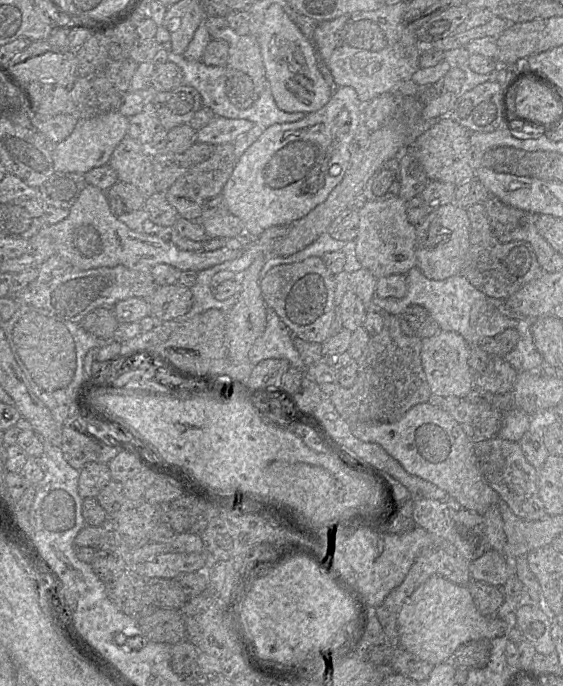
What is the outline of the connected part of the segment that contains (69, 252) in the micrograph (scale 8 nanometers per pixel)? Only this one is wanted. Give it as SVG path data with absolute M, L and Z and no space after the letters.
M90 184L85 186L69 211L66 219L56 224L44 226L44 234L51 238L55 254L79 269L123 265L131 270L139 271L142 269L151 269L157 264L168 264L180 271L193 270L199 272L214 265L234 260L240 257L243 252L243 242L238 241L228 241L225 246L214 251L186 251L156 235L131 230L112 213L106 192Z

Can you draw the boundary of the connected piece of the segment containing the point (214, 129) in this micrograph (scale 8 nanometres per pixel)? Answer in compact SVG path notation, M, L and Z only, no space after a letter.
M214 117L206 126L197 130L198 142L210 145L233 143L240 135L249 131L254 124L245 119Z

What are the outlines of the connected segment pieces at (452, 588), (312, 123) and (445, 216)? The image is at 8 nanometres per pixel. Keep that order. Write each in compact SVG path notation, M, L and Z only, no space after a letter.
M432 575L403 603L398 616L399 646L420 659L438 665L450 661L459 646L478 639L492 640L506 633L502 618L485 617L477 609L469 586Z
M339 87L323 108L306 114L299 121L268 127L244 151L237 159L221 195L228 211L242 222L246 238L257 239L264 230L273 226L291 225L327 199L349 167L350 145L362 120L362 106L352 87Z
M451 203L431 212L416 226L417 267L430 280L442 281L460 274L470 248L470 219L466 209Z

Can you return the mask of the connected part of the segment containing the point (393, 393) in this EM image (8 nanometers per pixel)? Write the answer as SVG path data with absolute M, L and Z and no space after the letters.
M383 314L381 332L372 336L362 355L353 360L357 363L357 379L351 388L344 388L338 383L320 385L322 394L328 396L340 416L349 424L366 424L366 422L394 423L413 406L434 400L430 391L421 360L422 339L418 336L407 336L401 328L397 316Z

